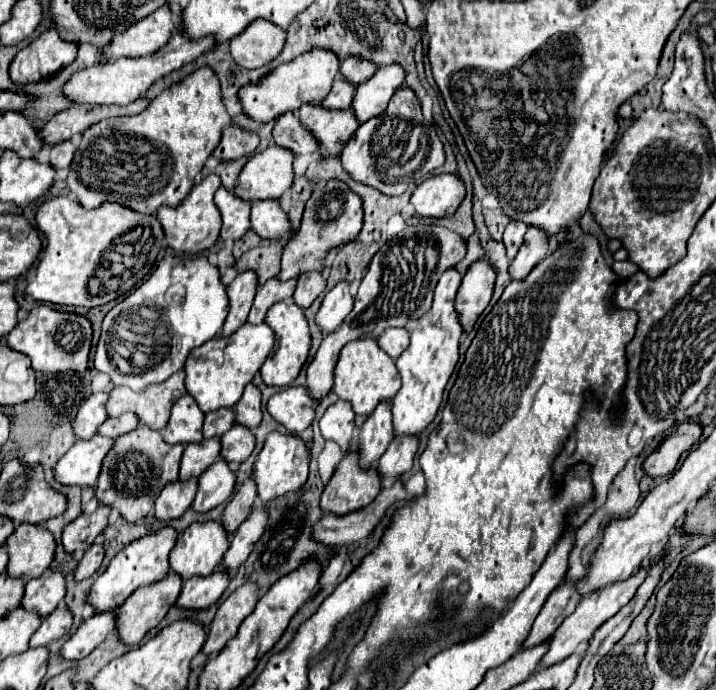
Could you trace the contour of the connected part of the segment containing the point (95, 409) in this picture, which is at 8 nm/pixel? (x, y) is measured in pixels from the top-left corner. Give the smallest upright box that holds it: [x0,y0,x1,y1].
[73,393,109,439]

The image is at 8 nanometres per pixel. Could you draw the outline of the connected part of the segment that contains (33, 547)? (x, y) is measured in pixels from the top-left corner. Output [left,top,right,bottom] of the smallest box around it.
[5,523,55,579]

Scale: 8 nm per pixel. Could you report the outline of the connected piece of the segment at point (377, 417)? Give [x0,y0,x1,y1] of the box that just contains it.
[357,401,393,469]

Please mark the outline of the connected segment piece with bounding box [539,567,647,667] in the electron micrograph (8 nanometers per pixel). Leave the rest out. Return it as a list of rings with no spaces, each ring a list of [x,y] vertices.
[[[647,567],[639,569],[635,575],[631,575],[631,579],[611,583],[611,585],[607,585],[607,587],[595,591],[593,595],[583,597],[583,599],[579,601],[577,609],[571,613],[571,617],[567,617],[567,619],[557,627],[557,631],[553,633],[553,637],[549,639],[549,649],[547,649],[547,653],[543,655],[543,659],[541,659],[539,665],[541,665],[541,667],[551,667],[551,665],[555,665],[555,663],[567,659],[569,655],[573,655],[581,643],[589,641],[591,635],[593,635],[609,617],[613,617],[613,615],[633,597],[633,593],[637,591],[637,587],[643,583],[645,577],[647,577]]]

